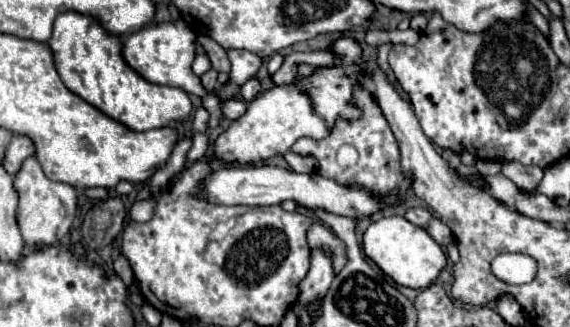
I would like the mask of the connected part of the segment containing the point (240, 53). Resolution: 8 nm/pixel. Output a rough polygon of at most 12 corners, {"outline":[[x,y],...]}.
{"outline":[[228,50],[230,82],[256,78],[262,58],[248,50]]}

